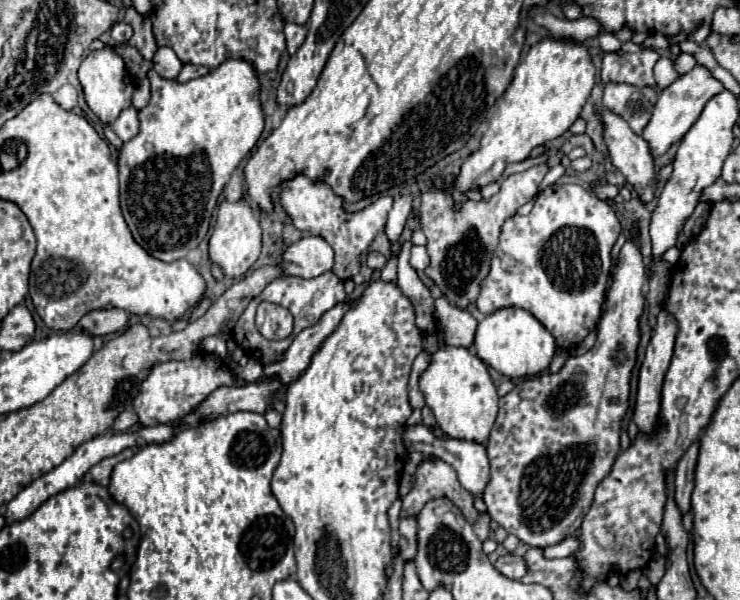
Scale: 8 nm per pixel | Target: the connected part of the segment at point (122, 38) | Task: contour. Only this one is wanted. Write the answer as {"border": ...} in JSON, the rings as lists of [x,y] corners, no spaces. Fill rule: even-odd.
{"border":[[[116,22],[110,32],[112,32],[112,40],[114,40],[116,44],[124,44],[124,42],[128,42],[130,36],[132,36],[132,28],[130,28],[130,24],[126,24],[126,22]]]}

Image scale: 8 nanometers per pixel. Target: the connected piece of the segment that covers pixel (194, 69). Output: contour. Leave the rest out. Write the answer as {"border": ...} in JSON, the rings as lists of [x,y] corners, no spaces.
{"border":[[[184,64],[184,68],[180,70],[180,74],[178,74],[176,82],[184,84],[184,82],[190,82],[190,80],[200,78],[200,76],[204,76],[204,74],[208,74],[208,68],[206,68],[206,66],[192,66],[192,64]]]}

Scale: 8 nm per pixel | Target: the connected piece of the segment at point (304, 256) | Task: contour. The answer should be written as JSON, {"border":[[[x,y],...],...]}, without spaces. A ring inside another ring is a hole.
{"border":[[[302,236],[298,242],[292,242],[284,254],[280,268],[286,276],[296,278],[316,278],[334,266],[334,250],[320,236]]]}

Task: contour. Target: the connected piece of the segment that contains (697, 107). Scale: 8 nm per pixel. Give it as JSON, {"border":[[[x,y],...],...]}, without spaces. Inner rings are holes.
{"border":[[[696,64],[690,72],[678,76],[668,88],[662,90],[662,94],[658,96],[658,102],[654,106],[654,114],[652,120],[648,122],[642,138],[650,144],[650,150],[654,156],[662,156],[672,144],[676,144],[678,140],[682,140],[682,136],[690,130],[690,126],[698,120],[700,112],[704,110],[706,102],[710,98],[714,98],[716,94],[724,92],[724,84],[720,80],[716,80],[710,70],[702,64]]]}

